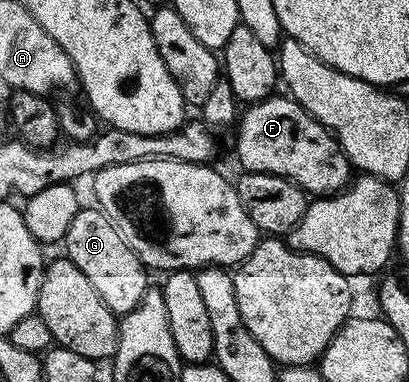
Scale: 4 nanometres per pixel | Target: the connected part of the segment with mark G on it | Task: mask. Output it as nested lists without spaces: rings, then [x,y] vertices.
[[[80,208],[77,216],[73,216],[73,224],[69,224],[69,232],[65,239],[65,257],[85,276],[89,276],[89,284],[97,291],[97,296],[105,300],[105,308],[109,308],[117,316],[133,312],[141,300],[141,296],[149,288],[147,275],[149,270],[143,265],[142,260],[135,255],[129,246],[113,228],[113,224],[103,215],[98,208]]]

